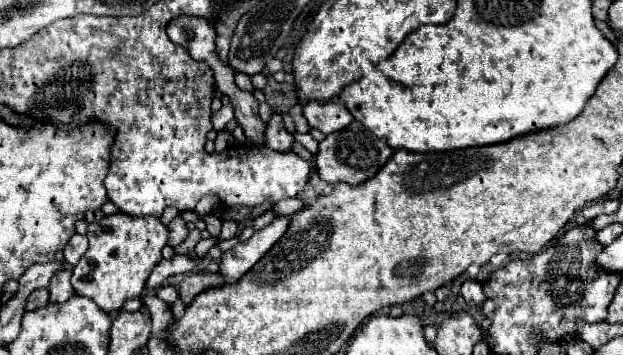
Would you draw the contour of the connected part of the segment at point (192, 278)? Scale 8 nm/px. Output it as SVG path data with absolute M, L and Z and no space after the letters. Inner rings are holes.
M198 271L198 273L192 273L188 275L180 287L178 287L178 293L180 293L180 299L184 305L190 305L192 299L202 293L204 289L210 289L210 287L220 287L224 285L224 277L220 277L220 273L210 273L210 271Z

